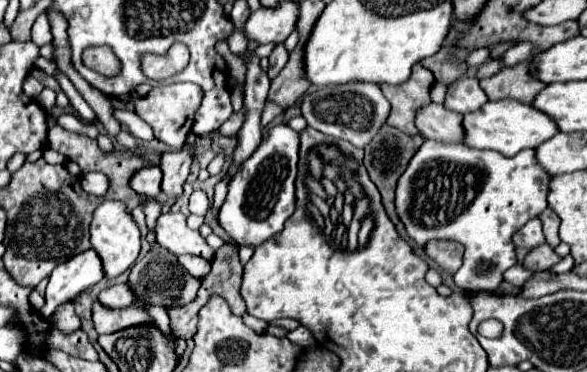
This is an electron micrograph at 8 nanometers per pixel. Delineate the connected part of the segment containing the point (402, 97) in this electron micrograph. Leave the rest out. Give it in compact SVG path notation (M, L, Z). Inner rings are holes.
M415 64L411 76L407 82L391 86L391 84L379 84L383 96L389 100L391 104L391 112L387 122L395 128L399 128L401 132L407 134L417 134L417 128L413 124L415 120L415 112L417 108L421 108L423 104L429 104L429 86L433 84L433 74L423 68L421 64Z

